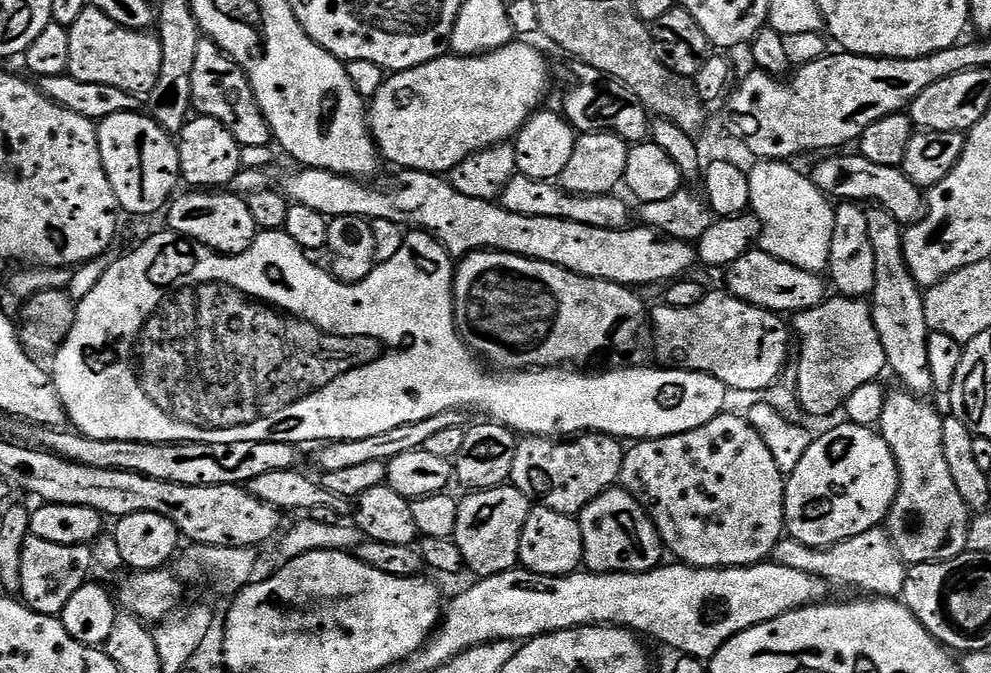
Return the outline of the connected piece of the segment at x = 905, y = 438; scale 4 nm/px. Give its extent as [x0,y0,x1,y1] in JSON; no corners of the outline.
[878,390,970,565]

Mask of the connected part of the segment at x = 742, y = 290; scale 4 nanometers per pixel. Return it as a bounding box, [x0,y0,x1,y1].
[725,248,828,314]

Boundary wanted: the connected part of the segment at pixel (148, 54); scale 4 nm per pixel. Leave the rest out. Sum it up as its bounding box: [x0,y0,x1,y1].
[67,7,162,97]

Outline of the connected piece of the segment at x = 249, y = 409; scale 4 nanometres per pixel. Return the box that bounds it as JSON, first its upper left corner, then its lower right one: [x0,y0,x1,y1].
[50,230,730,446]

